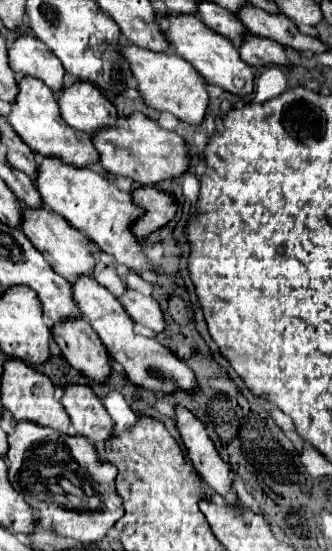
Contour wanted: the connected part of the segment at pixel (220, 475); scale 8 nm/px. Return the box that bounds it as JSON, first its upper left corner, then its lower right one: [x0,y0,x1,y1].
[176,407,240,505]

